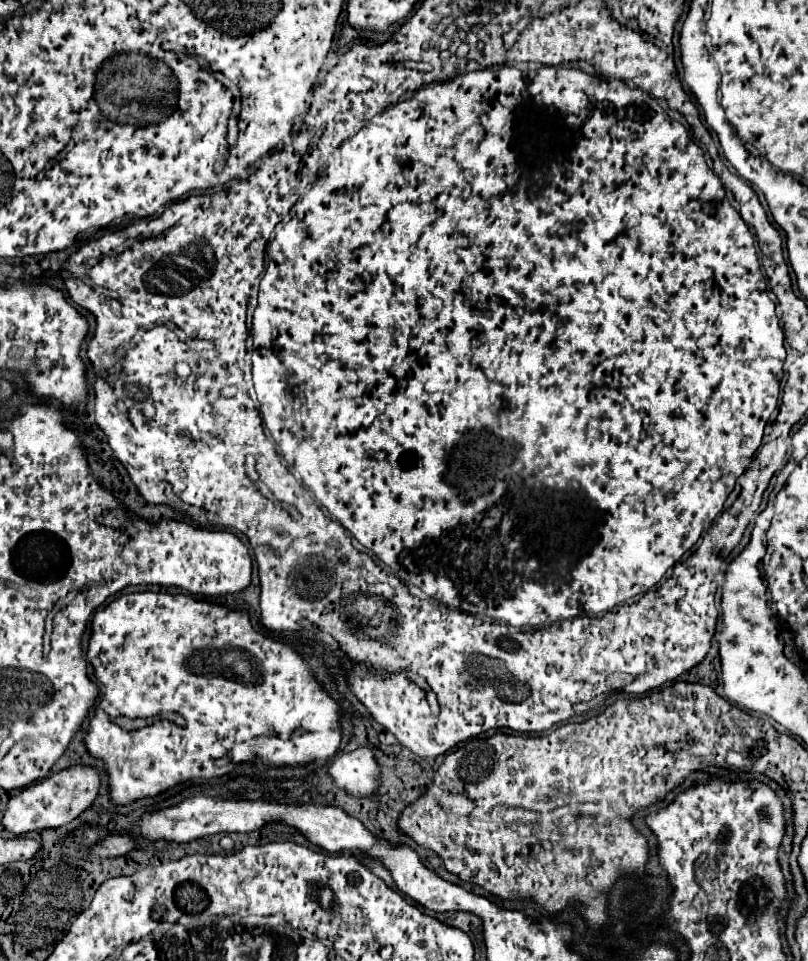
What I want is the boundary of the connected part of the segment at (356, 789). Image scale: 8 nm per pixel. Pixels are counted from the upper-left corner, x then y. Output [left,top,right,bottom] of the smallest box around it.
[330,746,380,798]

